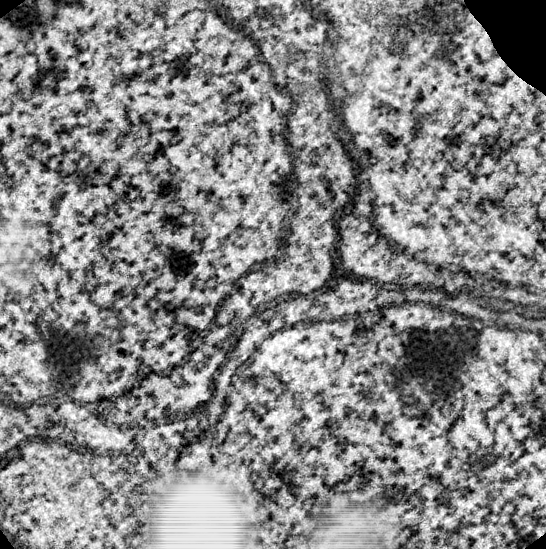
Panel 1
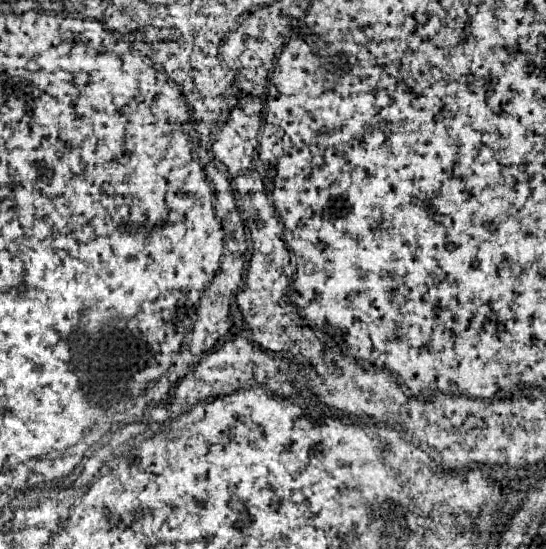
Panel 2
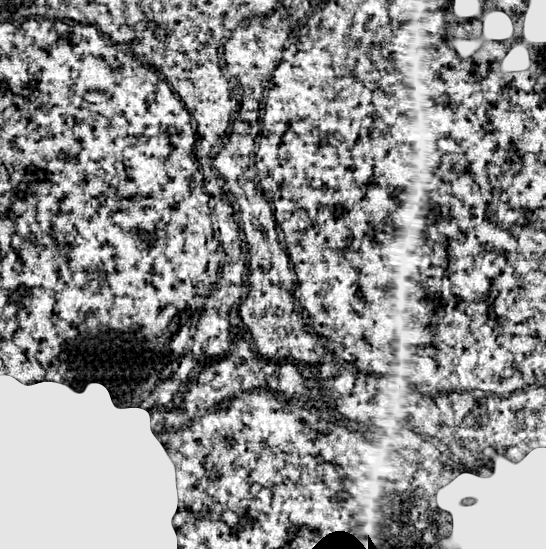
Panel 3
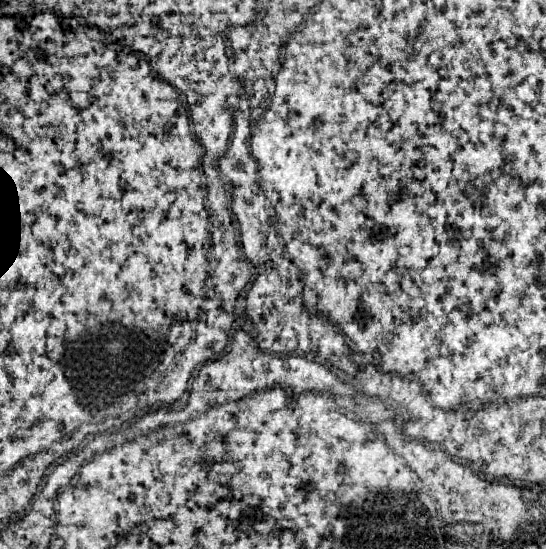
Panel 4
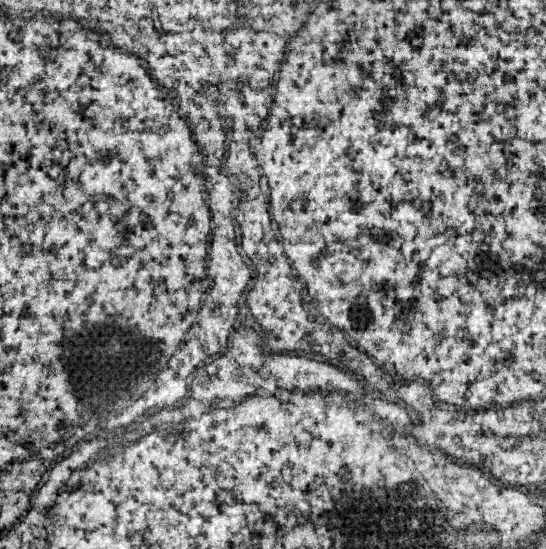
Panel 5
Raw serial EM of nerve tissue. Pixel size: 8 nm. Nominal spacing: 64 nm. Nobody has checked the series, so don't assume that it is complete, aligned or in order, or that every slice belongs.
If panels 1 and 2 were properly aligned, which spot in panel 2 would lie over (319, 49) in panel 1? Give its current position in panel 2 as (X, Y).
(428, 444)

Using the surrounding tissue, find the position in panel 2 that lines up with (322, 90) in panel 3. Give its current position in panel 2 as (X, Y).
(323, 84)

